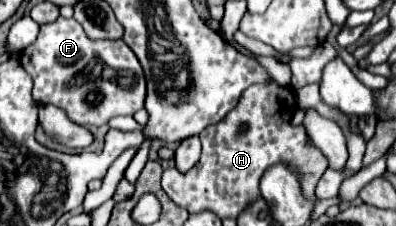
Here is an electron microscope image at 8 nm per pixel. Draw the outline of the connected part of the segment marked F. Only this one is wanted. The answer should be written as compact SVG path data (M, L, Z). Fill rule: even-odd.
M59 17L53 23L41 25L37 41L23 49L21 65L33 77L33 99L41 105L61 107L77 125L103 125L115 115L133 115L143 107L145 75L135 53L121 39L89 39L75 19Z

